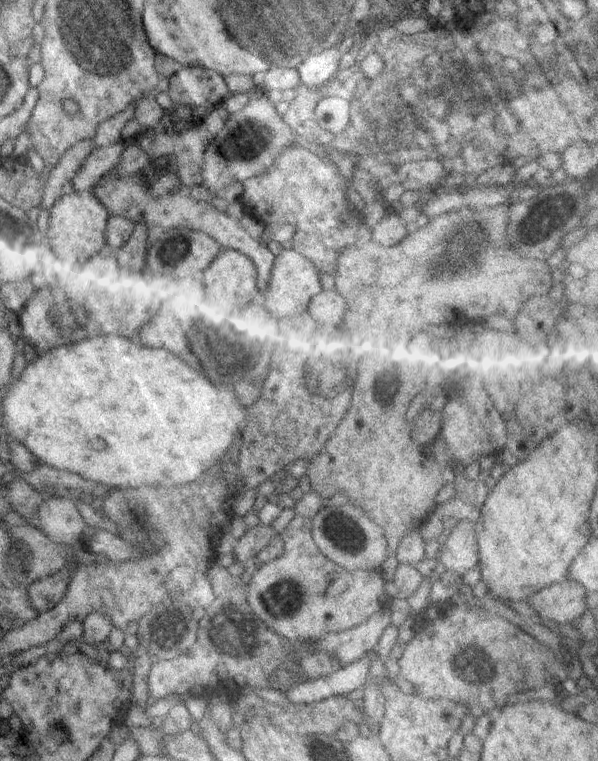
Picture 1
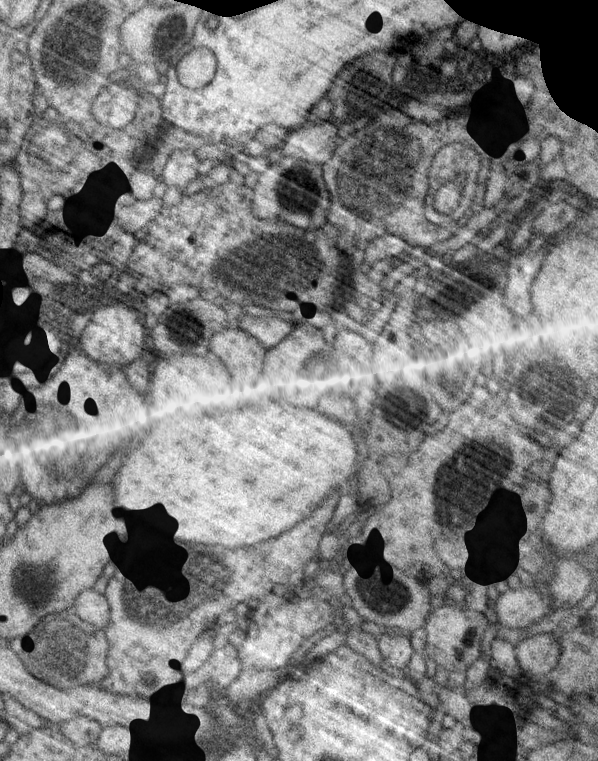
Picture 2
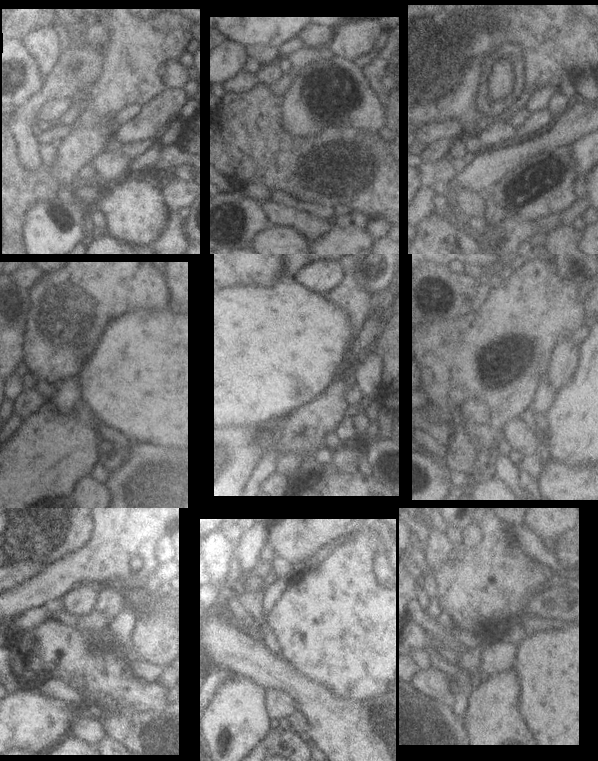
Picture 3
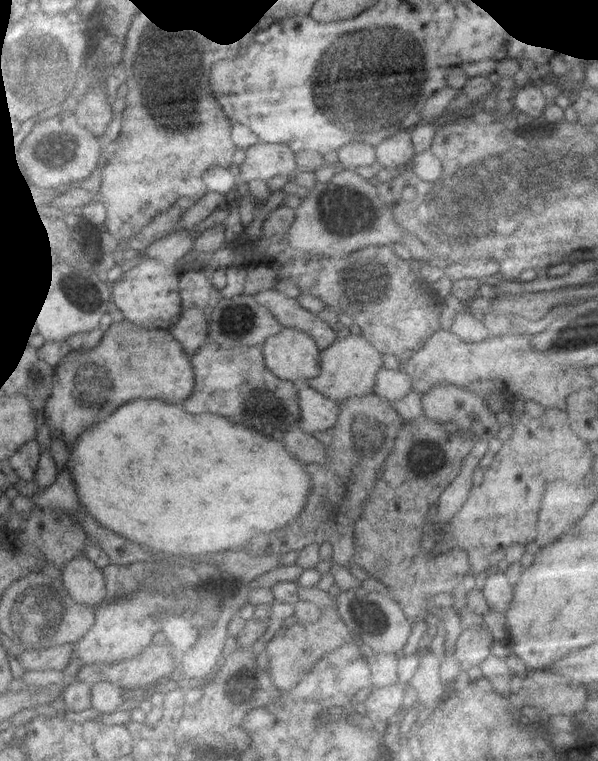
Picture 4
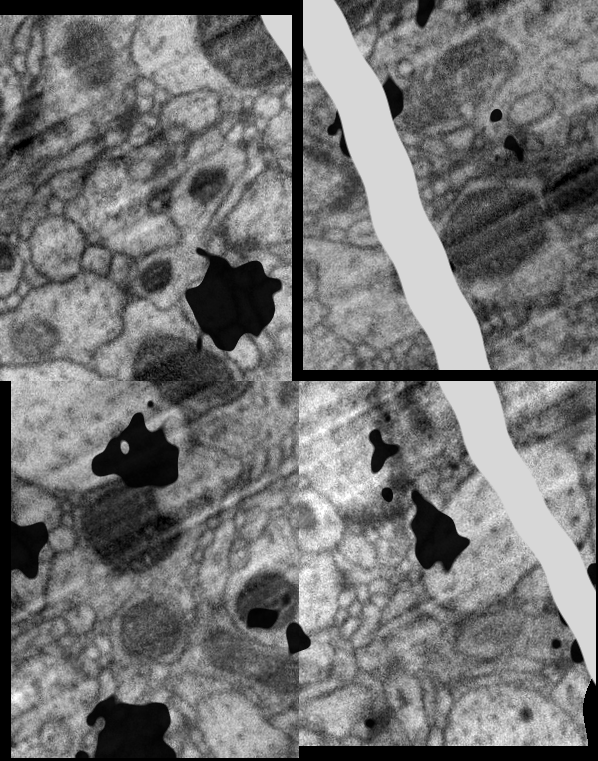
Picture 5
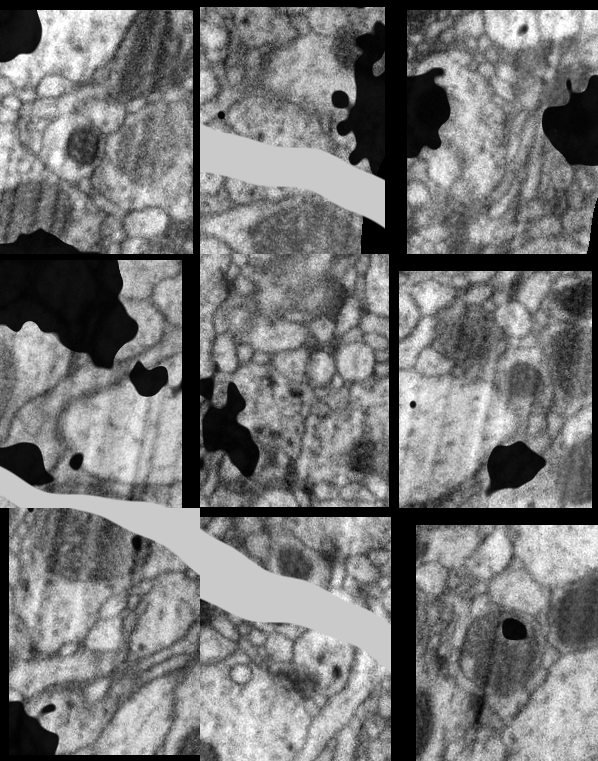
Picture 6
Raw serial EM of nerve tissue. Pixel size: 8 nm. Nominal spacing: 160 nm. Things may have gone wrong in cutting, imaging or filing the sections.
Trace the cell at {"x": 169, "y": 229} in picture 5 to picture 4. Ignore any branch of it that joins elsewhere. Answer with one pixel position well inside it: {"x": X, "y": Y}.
{"x": 292, "y": 316}

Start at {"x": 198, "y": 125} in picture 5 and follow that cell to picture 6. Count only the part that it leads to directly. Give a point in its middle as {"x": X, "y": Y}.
{"x": 354, "y": 363}

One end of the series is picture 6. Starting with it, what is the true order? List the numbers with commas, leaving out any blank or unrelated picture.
6, 2, 3, 4, 1, 5

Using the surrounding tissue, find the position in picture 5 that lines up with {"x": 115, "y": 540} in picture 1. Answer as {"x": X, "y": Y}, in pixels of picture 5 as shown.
{"x": 89, "y": 546}

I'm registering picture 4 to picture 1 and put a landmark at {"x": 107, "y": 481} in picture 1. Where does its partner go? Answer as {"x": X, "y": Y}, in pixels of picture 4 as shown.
{"x": 132, "y": 539}

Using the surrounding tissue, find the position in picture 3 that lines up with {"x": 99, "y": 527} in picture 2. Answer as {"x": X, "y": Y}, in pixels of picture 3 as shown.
{"x": 99, "y": 422}

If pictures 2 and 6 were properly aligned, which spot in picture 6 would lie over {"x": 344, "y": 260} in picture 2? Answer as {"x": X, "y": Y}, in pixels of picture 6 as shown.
{"x": 116, "y": 226}

